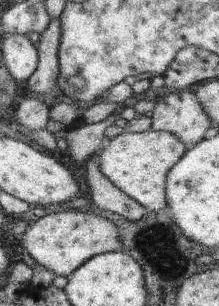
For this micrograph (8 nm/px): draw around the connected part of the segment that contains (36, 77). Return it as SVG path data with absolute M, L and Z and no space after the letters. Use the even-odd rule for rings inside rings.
M52 19L41 33L37 47L37 66L26 82L30 91L44 95L48 104L55 102L54 91L58 90L56 85L59 69L57 51L61 35L60 19Z

